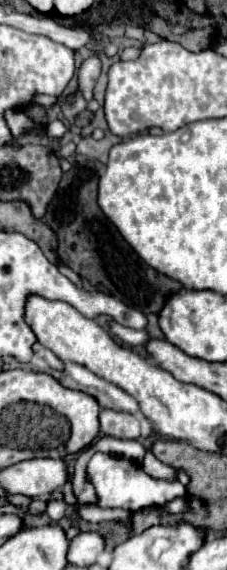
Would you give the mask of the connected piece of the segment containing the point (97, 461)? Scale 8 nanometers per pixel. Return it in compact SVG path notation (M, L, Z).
M95 453L87 465L87 475L91 483L97 489L97 505L99 507L121 507L127 511L139 511L143 507L155 507L165 505L171 499L185 497L185 487L179 481L167 481L167 479L153 479L151 475L145 475L143 467L137 461L111 457L107 453Z

